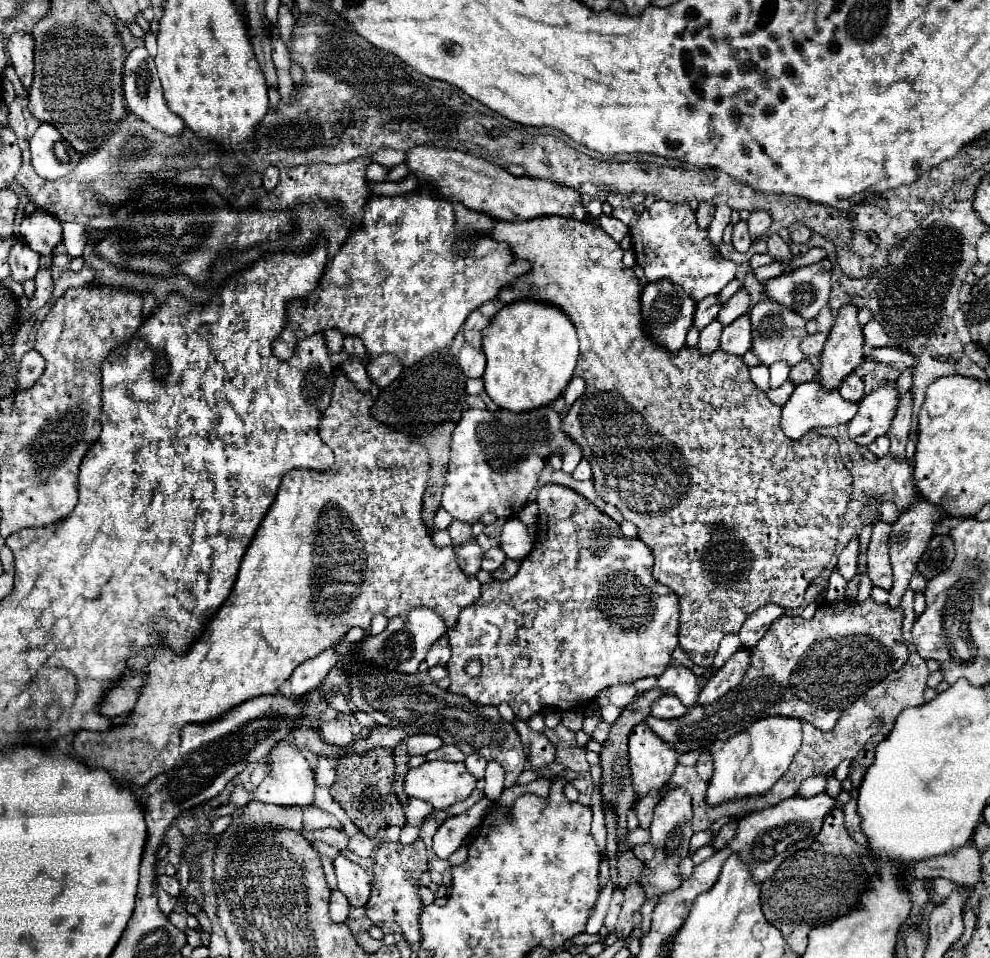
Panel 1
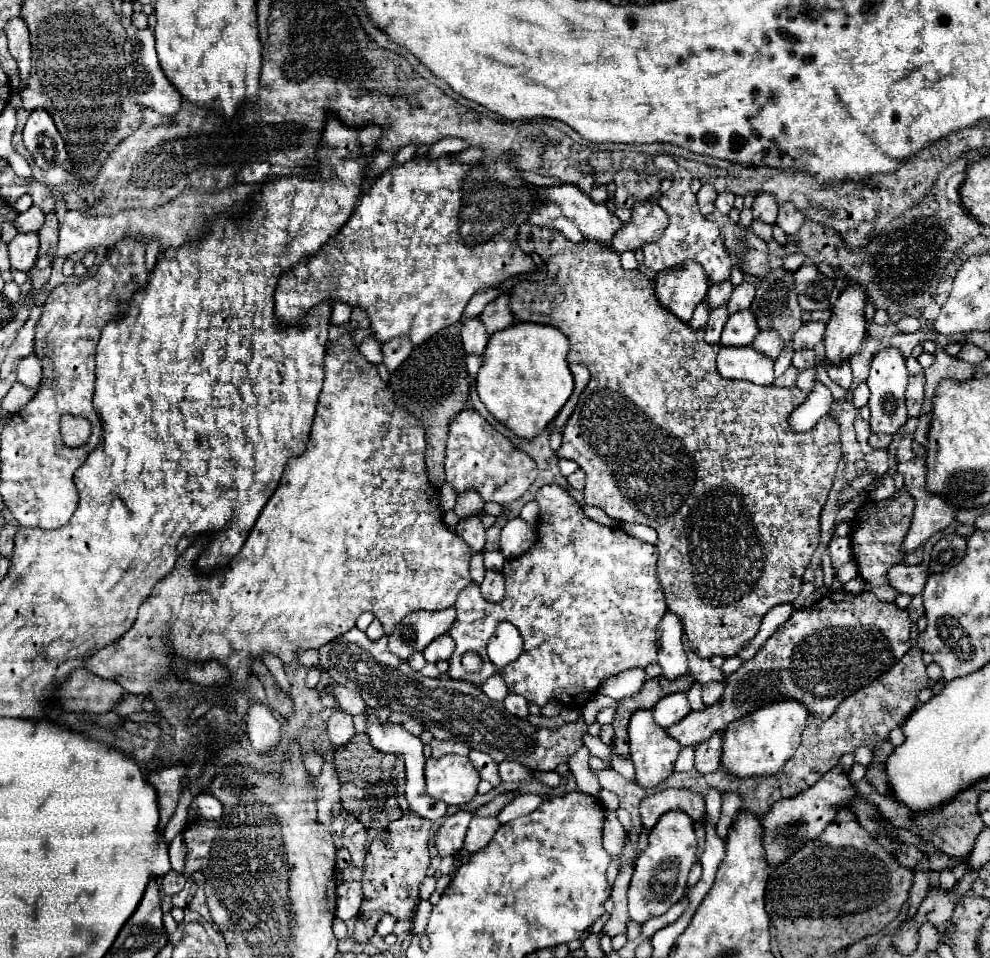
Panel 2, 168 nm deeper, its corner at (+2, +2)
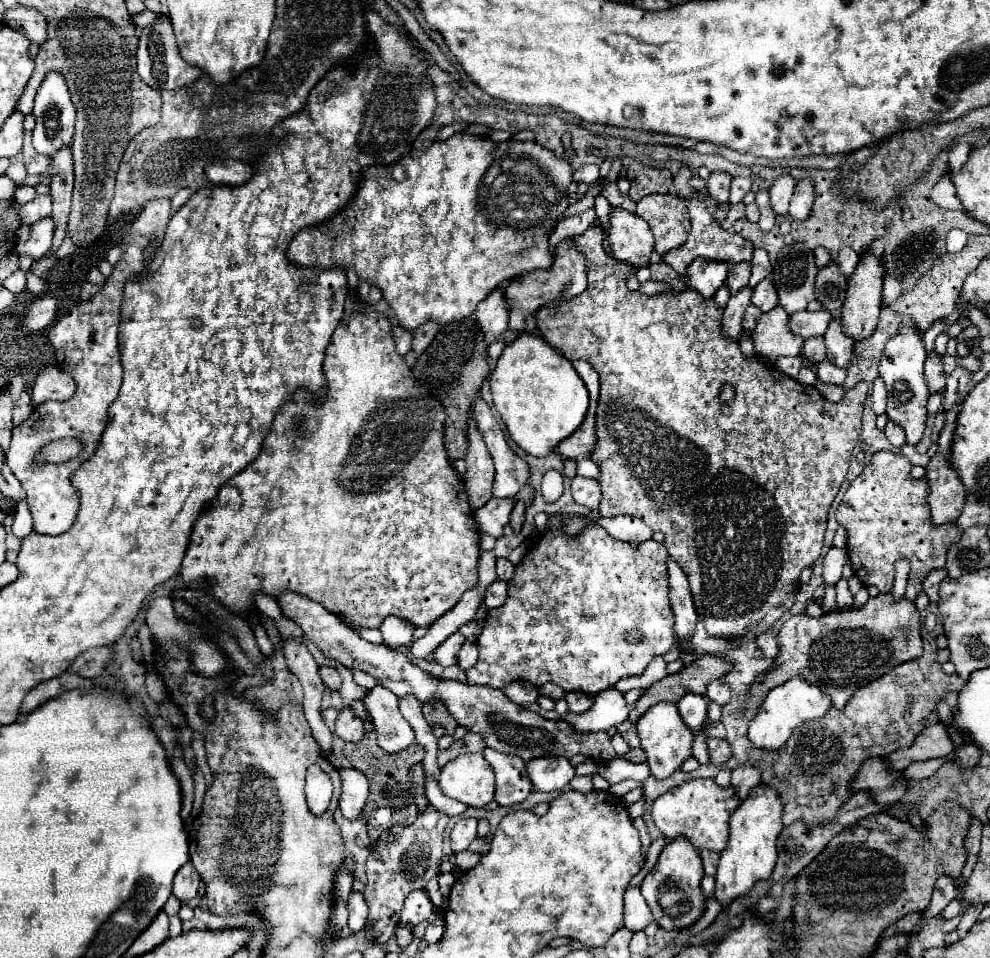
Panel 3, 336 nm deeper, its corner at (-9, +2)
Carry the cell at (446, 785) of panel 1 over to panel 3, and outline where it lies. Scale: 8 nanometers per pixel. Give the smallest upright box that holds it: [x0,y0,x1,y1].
[438,752,494,808]

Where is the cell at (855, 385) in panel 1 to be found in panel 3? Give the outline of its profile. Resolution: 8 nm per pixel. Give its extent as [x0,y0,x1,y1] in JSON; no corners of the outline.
[824,318,854,368]

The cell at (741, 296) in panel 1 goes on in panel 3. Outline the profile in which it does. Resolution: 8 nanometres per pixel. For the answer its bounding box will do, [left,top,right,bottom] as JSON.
[752,280,778,312]

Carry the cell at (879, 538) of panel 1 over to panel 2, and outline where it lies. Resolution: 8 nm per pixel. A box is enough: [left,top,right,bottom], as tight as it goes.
[887,564,929,596]

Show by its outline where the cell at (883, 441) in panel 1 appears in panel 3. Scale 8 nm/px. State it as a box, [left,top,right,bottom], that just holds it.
[884,422,906,446]

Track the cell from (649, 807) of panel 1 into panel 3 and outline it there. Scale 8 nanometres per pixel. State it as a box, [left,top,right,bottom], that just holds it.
[652,780,740,852]

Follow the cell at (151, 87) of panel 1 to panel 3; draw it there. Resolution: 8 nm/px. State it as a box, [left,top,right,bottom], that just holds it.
[136,14,202,90]

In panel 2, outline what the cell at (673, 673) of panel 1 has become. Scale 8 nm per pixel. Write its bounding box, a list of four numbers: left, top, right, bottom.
[659,612,689,680]

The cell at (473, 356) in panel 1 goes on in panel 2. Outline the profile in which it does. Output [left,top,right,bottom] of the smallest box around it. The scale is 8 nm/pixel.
[461,318,489,356]

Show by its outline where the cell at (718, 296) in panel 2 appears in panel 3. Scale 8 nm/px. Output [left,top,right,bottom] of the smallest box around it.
[726,262,750,294]

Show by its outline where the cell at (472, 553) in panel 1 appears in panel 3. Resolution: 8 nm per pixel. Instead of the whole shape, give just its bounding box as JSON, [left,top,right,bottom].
[474,498,516,538]

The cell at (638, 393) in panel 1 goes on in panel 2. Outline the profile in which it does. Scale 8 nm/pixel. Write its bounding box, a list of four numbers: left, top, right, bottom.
[511,224,841,658]

